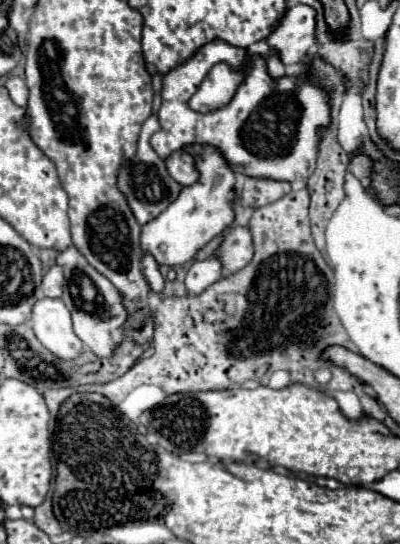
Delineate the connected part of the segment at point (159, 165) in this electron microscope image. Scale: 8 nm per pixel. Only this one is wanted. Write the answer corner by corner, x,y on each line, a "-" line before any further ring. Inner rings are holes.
156,113
150,115
150,117
144,121
142,131
140,131
140,139
138,139
138,151
136,151
136,155
134,155
132,159
128,159
128,161
120,167
120,171
118,171
118,181
116,181
120,193
126,197
128,205
130,205
130,209
132,209
132,213
134,213
134,217
136,217
136,221
138,221
140,225
146,225
146,223
152,221
156,215
160,215
160,211
164,211
164,207
168,207
168,203
172,203
172,199
176,199
176,195
180,193
180,187
182,187
182,185
178,185
178,183
172,183
172,177
168,175
168,171
166,171
166,167
164,167
164,161
152,151
152,147
150,147
150,143
148,143
150,135
152,135
158,127
160,127
160,125
158,125

